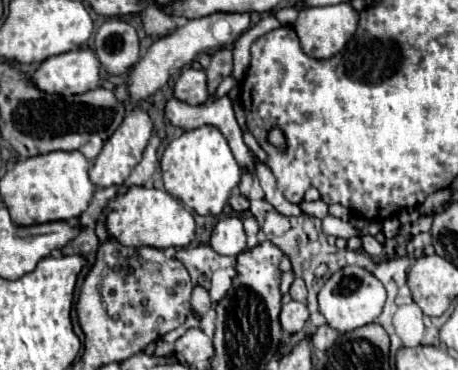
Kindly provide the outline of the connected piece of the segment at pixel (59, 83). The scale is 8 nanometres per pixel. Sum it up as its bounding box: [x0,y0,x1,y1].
[31,50,101,94]

